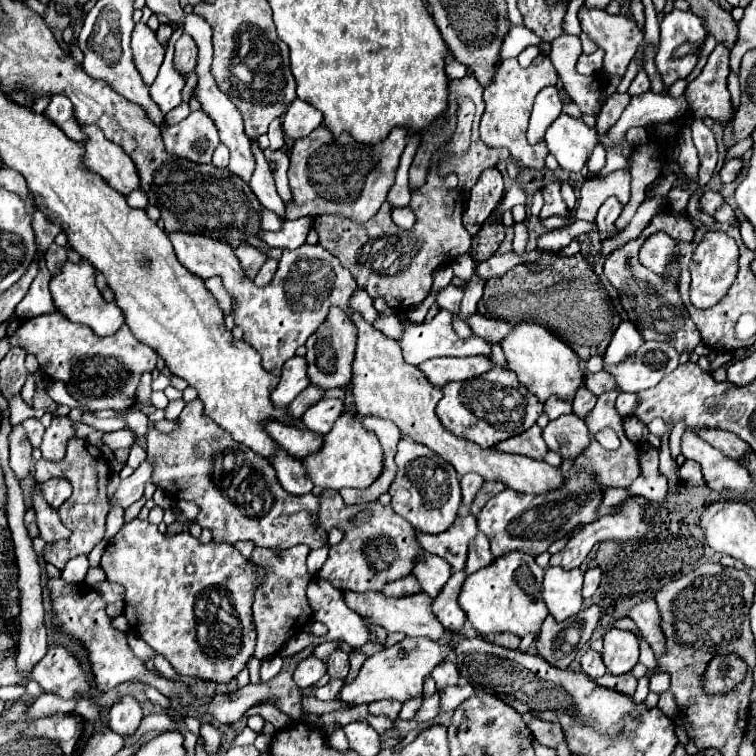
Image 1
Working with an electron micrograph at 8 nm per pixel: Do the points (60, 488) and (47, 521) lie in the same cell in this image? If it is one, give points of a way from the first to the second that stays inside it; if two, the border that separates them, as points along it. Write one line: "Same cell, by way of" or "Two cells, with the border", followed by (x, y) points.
Two cells, with the border (41, 482), (41, 492), (43, 492), (43, 496), (46, 498), (46, 501), (54, 509), (58, 510)

